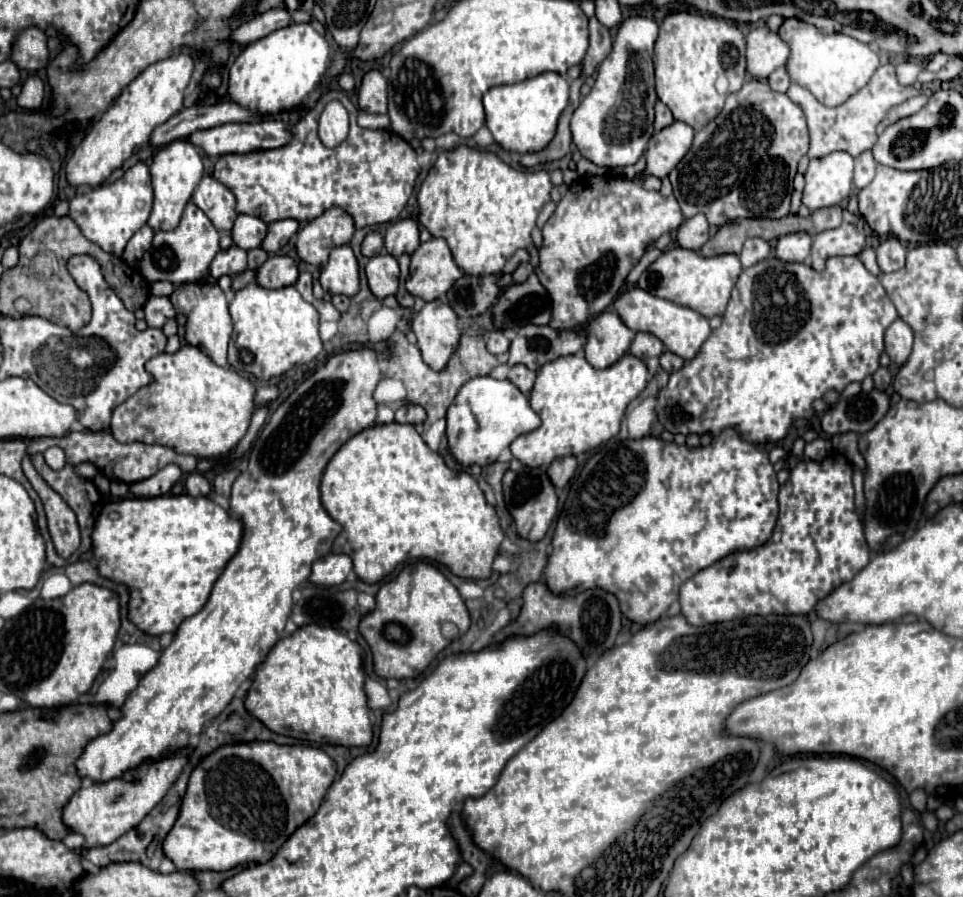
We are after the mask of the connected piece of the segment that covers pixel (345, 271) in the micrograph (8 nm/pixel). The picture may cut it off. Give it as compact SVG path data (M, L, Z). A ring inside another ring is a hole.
M350 245L334 247L330 251L330 259L322 269L320 275L322 289L326 293L342 293L342 295L356 295L360 277L358 277L358 261Z

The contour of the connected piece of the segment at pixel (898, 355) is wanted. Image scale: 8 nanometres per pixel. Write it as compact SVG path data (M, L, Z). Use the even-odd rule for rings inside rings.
M896 319L888 329L886 329L886 353L890 355L890 359L898 365L902 365L912 351L912 341L914 341L914 333L912 327L908 323L904 323L902 319Z

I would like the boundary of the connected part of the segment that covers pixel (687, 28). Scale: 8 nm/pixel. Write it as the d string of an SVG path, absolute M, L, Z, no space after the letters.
M674 13L668 15L662 25L658 39L654 43L654 69L656 69L656 93L662 103L668 105L672 115L678 121L686 121L696 131L710 123L724 107L724 101L730 93L738 91L746 75L746 39L740 29L732 23L715 15L692 15L692 13Z

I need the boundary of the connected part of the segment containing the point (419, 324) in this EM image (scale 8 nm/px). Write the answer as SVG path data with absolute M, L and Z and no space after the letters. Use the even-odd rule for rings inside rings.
M440 301L424 303L420 313L412 319L412 331L420 343L422 357L432 369L444 369L454 345L458 345L460 331L456 321L454 309Z

